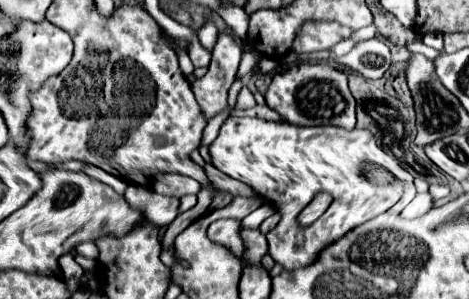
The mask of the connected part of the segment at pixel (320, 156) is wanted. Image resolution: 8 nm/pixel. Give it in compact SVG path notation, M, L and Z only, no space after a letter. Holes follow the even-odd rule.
M230 115L222 123L216 141L210 145L210 157L222 173L250 185L282 215L280 223L266 235L266 239L268 255L286 271L316 263L318 255L328 245L336 243L350 229L384 213L402 197L400 189L378 189L370 185L360 173L364 161L374 161L386 167L402 183L414 179L394 155L388 155L376 143L374 133L368 129L348 131L334 125L300 127L286 121L280 123ZM320 191L326 191L334 197L332 207L316 223L302 227L296 217L300 215L302 207L306 207Z

